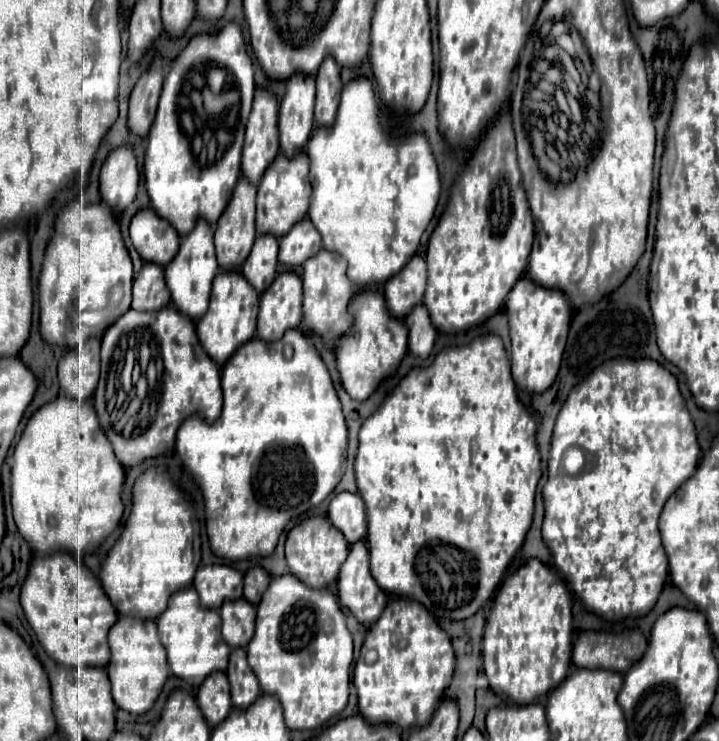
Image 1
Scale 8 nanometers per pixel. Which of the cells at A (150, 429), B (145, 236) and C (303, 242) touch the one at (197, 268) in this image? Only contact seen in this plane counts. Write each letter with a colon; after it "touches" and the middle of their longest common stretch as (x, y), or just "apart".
A: touches (183, 312)
B: touches (176, 252)
C: apart

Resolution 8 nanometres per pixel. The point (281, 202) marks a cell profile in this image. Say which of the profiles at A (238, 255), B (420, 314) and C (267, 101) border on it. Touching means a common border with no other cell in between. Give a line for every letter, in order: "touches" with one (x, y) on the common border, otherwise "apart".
A: touches (255, 209)
B: apart
C: touches (266, 168)

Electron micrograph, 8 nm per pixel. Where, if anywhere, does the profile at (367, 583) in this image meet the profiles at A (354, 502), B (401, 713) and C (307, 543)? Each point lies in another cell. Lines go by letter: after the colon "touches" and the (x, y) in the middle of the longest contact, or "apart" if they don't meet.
A: touches (357, 540)
B: touches (381, 614)
C: touches (342, 563)

